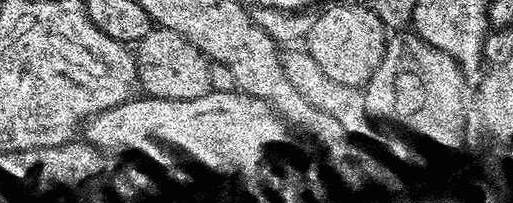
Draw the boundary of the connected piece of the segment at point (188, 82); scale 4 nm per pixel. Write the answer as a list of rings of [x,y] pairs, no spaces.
[[[156,27],[140,42],[135,44],[134,58],[136,60],[136,78],[141,88],[145,87],[147,94],[153,99],[189,99],[200,97],[213,86],[213,72],[210,61],[193,43],[188,43],[178,33],[168,31],[164,27]]]

